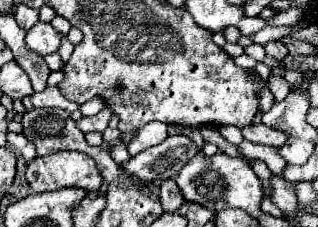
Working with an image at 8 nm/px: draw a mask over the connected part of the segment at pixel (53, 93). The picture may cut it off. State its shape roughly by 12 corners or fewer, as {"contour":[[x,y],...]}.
{"contour":[[58,86],[34,92],[35,108],[60,108],[70,113],[79,108],[67,100]]}

